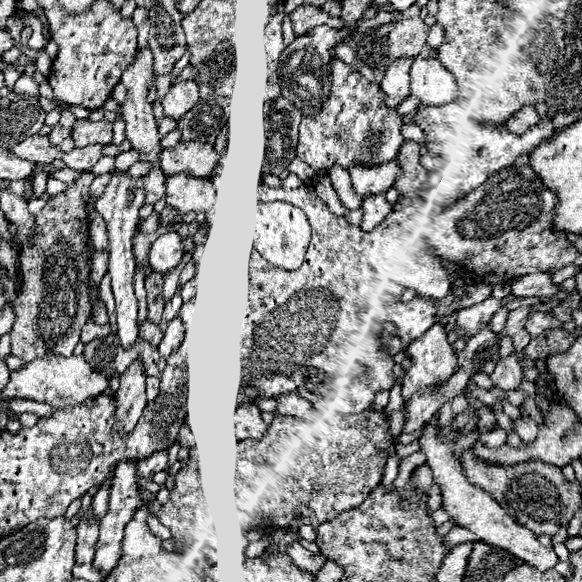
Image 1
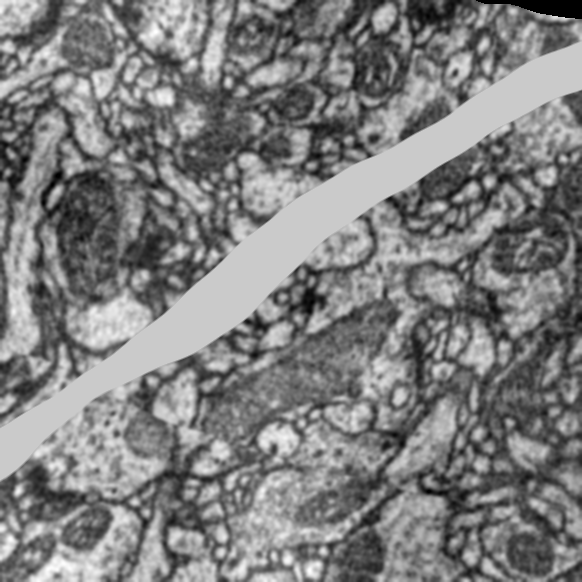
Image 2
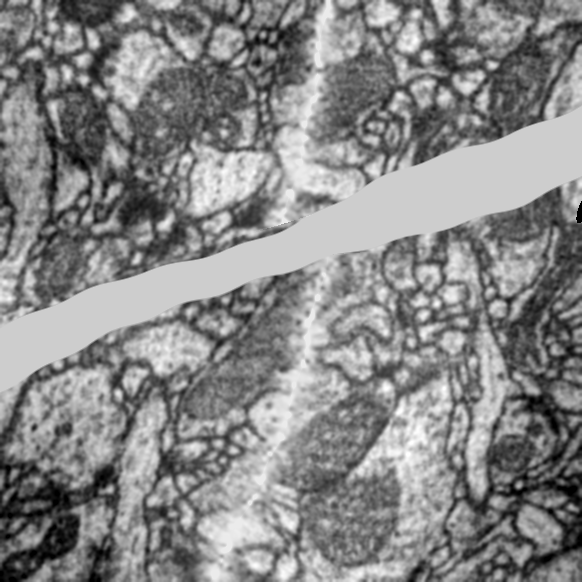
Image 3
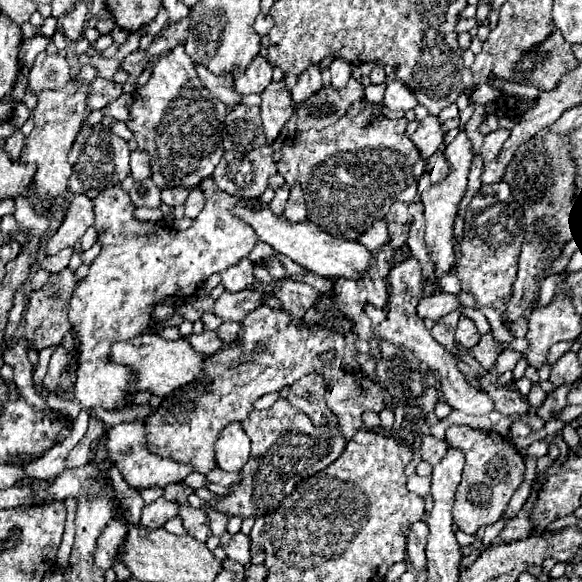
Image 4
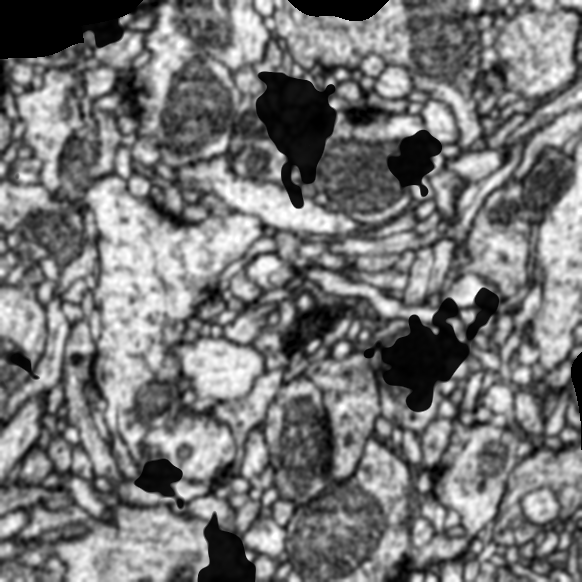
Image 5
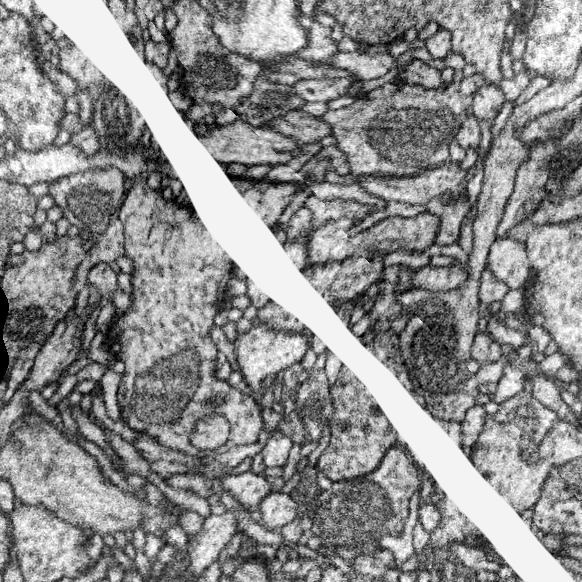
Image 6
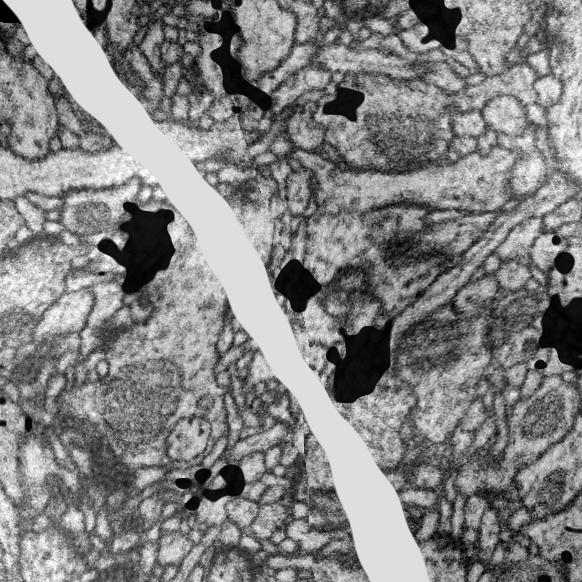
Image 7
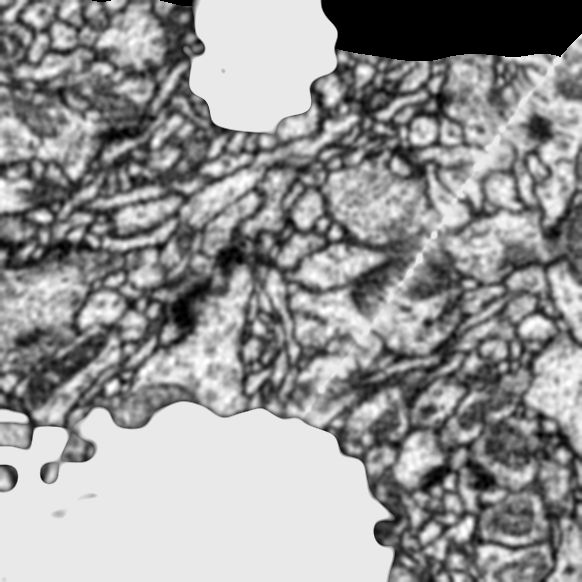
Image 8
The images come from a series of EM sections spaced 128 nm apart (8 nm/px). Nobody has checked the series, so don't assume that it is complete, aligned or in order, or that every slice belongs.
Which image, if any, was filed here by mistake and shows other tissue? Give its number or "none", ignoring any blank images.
none

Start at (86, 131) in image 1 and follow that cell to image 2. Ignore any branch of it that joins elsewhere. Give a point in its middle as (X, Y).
(165, 98)

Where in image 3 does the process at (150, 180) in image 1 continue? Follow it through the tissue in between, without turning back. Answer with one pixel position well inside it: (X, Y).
(186, 161)

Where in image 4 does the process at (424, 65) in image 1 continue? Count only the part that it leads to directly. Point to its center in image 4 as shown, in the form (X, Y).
(429, 136)

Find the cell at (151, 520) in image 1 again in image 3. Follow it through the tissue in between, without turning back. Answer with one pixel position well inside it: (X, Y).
(165, 495)

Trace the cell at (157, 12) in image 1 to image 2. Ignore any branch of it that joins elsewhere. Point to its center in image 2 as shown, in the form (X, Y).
(251, 39)

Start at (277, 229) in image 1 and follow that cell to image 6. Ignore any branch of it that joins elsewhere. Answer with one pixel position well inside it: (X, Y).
(179, 263)

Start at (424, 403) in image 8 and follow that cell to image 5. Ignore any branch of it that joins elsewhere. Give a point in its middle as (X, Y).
(444, 250)

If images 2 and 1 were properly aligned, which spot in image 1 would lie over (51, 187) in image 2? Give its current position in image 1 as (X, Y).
(19, 279)

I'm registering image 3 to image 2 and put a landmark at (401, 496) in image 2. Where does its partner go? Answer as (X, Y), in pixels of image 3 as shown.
(383, 441)

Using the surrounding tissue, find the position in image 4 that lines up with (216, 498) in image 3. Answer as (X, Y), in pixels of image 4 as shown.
(174, 531)

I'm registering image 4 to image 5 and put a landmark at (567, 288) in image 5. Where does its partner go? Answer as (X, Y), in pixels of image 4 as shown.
(557, 307)

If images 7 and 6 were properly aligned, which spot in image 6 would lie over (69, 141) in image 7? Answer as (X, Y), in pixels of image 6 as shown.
(83, 134)

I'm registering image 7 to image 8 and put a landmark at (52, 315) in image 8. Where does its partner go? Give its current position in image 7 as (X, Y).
(33, 299)

